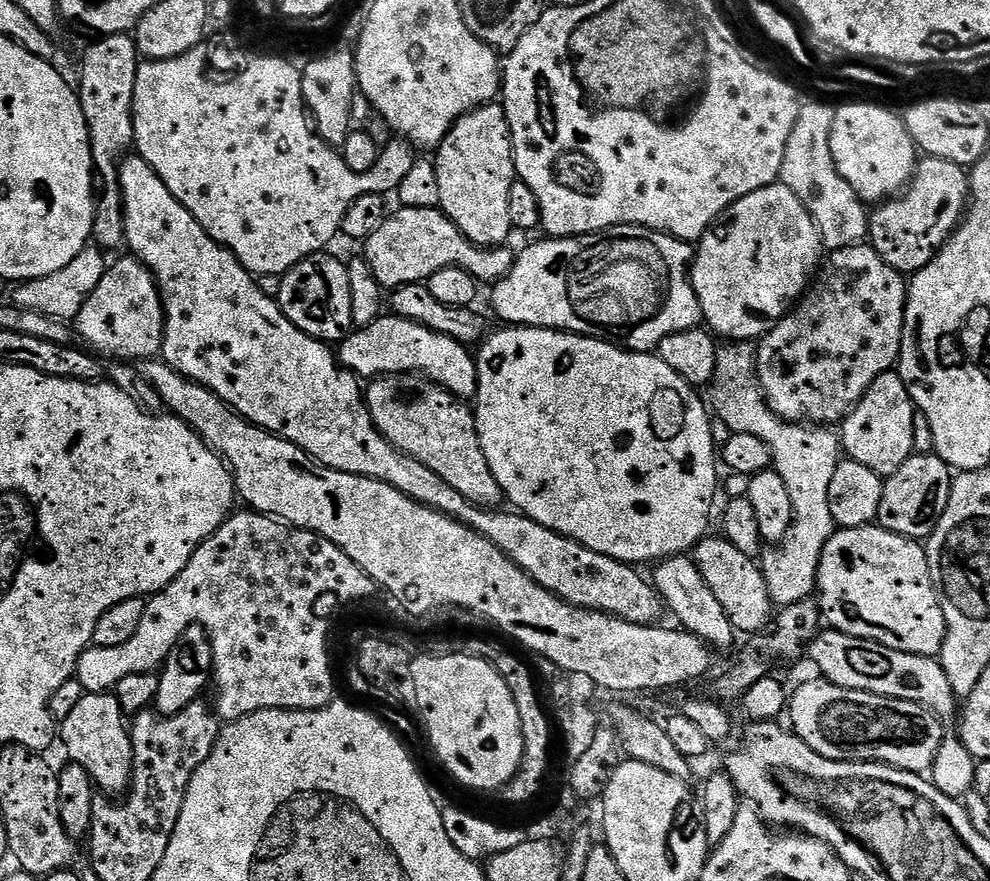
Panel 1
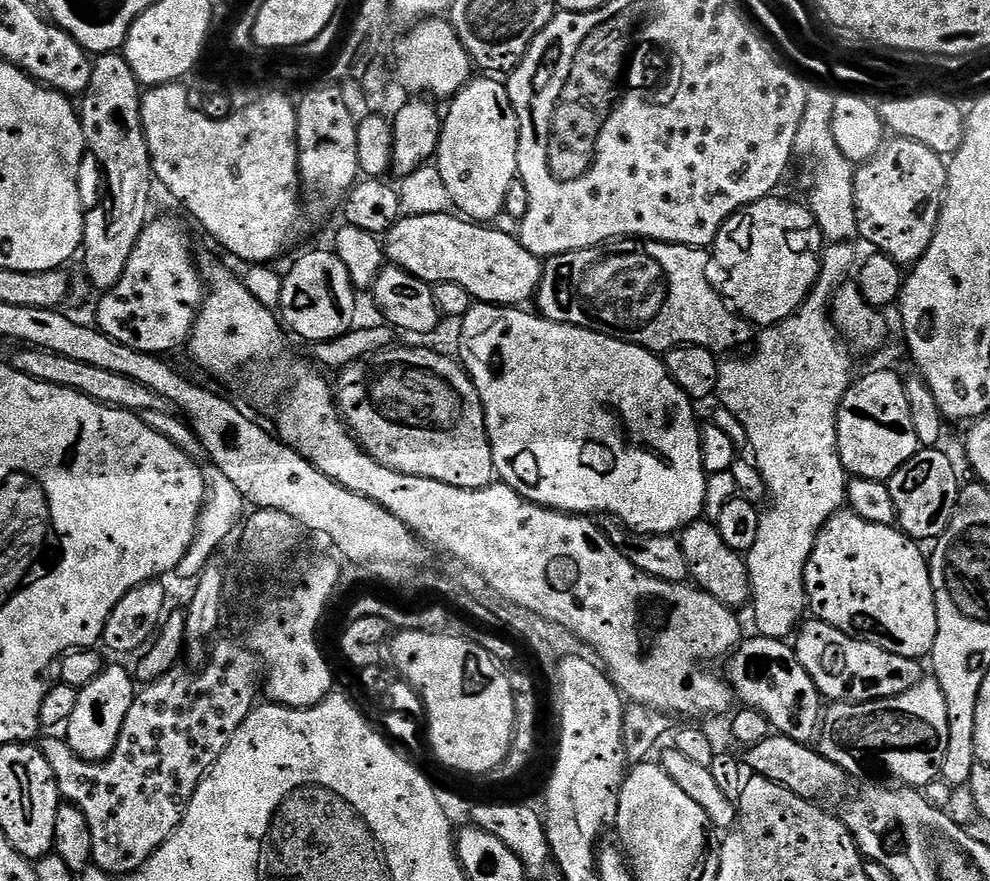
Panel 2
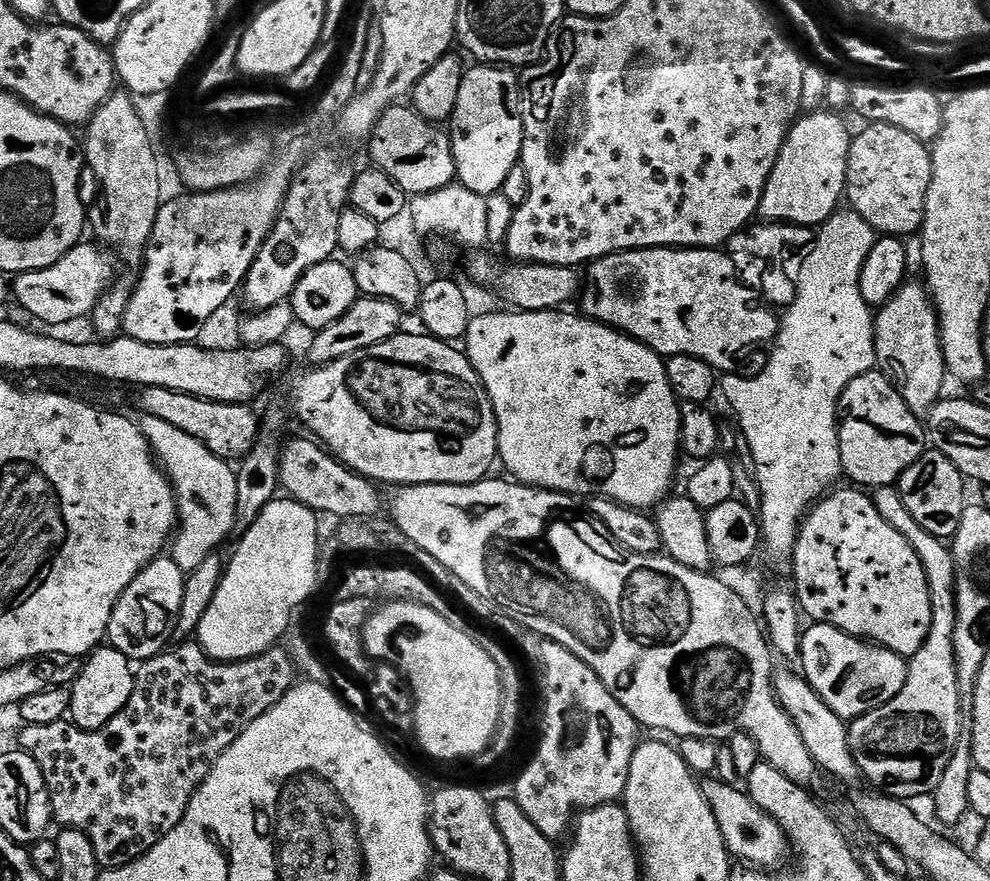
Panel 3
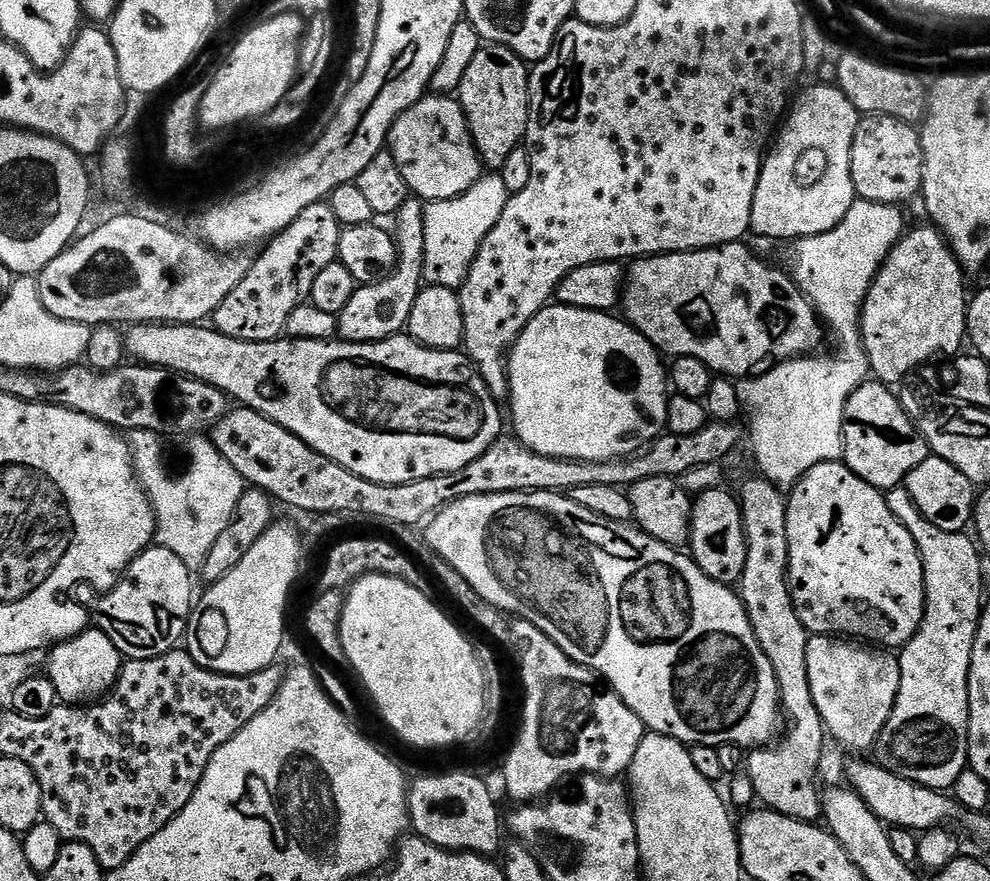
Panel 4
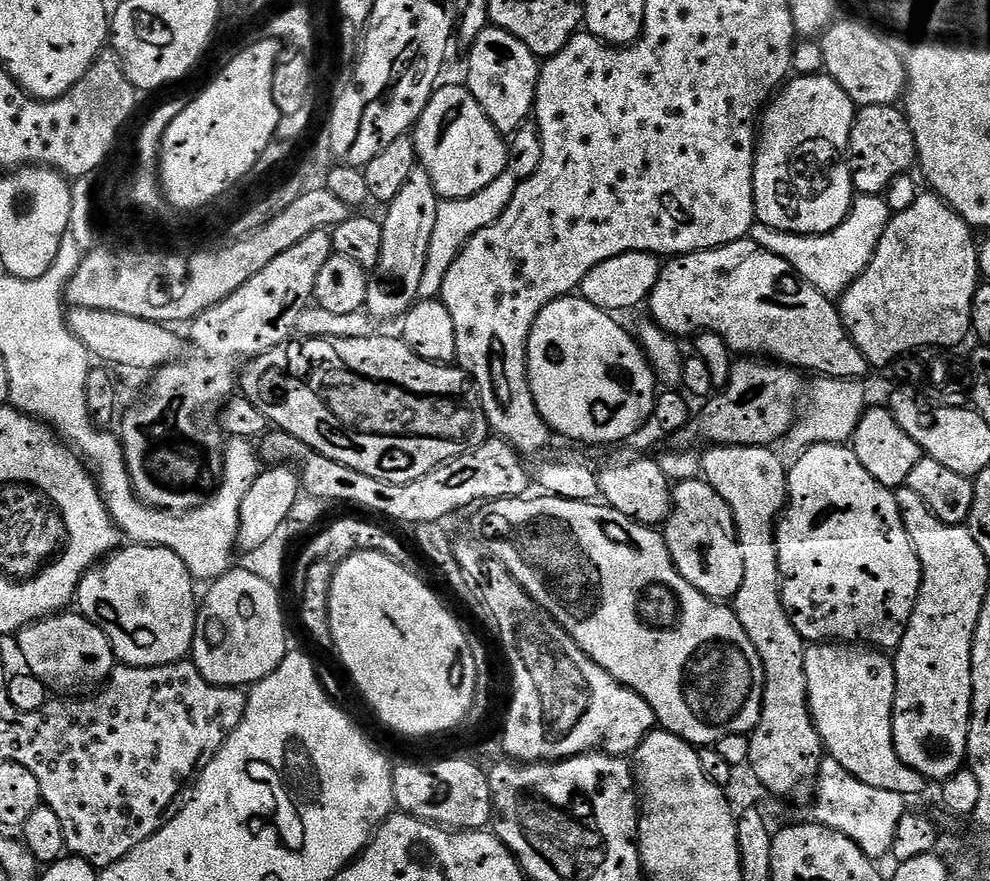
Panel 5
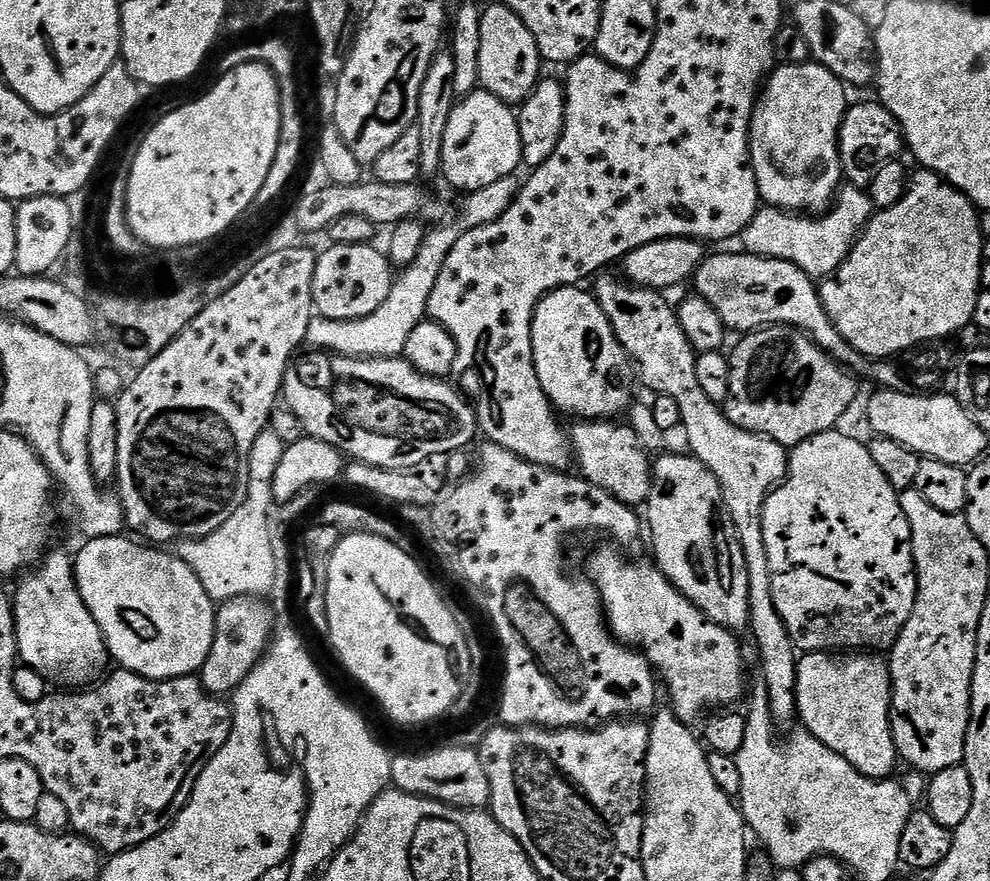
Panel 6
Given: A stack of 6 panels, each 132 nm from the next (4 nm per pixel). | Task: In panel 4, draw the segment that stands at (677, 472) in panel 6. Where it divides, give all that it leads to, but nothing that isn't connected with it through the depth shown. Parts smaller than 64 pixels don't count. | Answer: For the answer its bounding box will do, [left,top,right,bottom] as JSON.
[690,486,746,585]

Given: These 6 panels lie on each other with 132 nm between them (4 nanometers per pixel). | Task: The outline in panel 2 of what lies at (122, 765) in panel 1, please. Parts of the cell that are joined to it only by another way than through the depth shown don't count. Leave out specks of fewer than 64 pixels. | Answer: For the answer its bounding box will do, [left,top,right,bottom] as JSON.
[66,664,137,760]

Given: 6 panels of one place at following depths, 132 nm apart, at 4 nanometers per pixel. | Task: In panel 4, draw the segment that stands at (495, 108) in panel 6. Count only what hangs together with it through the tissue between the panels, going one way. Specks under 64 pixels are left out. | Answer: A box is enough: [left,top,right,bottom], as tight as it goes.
[387,94,480,202]

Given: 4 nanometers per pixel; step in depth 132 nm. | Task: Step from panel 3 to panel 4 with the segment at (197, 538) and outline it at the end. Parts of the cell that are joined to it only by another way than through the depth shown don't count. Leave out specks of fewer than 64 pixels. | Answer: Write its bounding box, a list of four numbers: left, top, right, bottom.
[127,430,246,570]

